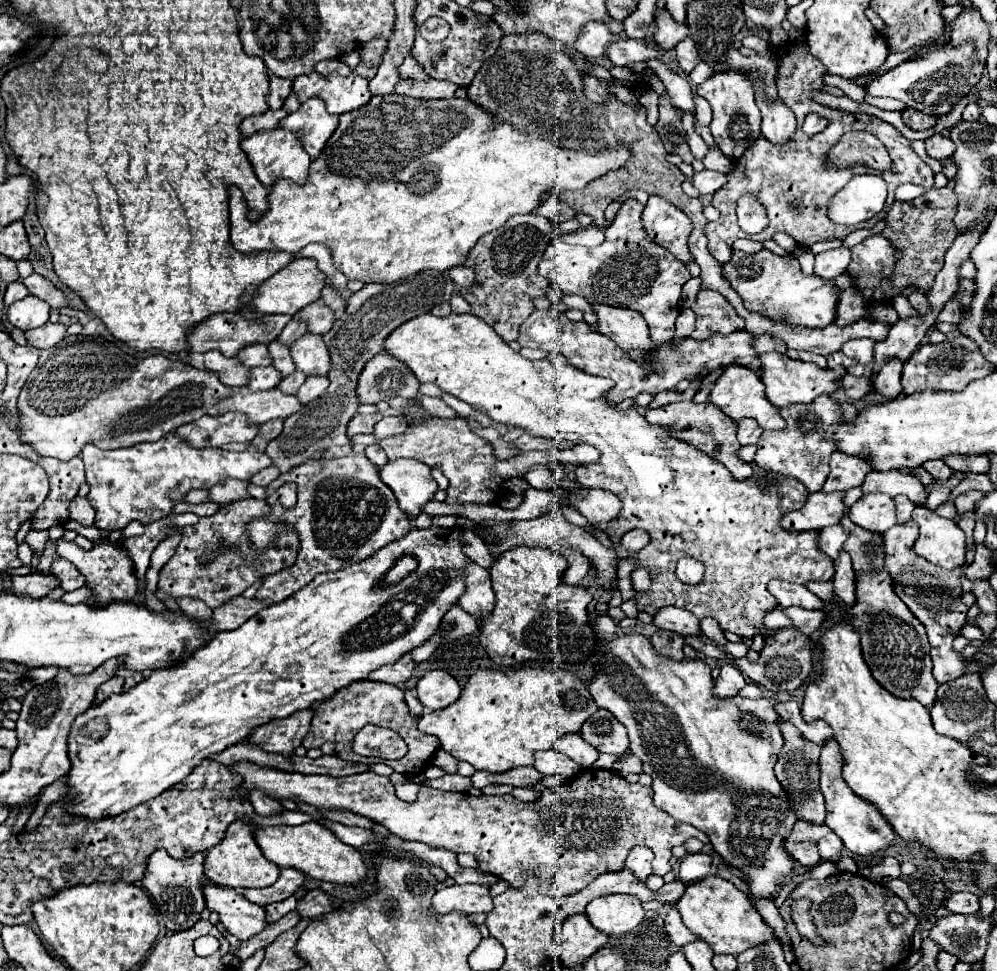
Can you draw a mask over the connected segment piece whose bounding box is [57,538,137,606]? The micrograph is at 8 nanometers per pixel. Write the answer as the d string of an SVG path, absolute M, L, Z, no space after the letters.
M61 538L61 540L57 540L57 552L61 558L69 560L71 564L75 564L81 570L81 574L87 578L87 586L93 588L93 594L95 594L99 606L107 606L117 600L131 600L135 596L137 578L133 574L133 564L123 550L113 548L109 544L97 544L93 550L83 550L75 542L67 542Z

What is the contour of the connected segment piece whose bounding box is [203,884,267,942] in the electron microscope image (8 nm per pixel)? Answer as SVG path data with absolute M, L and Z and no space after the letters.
M205 884L203 898L205 906L211 912L219 914L219 920L225 926L225 930L237 936L241 942L259 934L267 926L265 910L257 908L257 904L249 904L249 900L245 900L243 894L231 888Z

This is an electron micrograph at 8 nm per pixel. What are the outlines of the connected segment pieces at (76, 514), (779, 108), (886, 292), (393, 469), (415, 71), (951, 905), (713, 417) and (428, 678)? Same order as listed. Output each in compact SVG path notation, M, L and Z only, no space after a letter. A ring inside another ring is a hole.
M75 496L75 500L71 502L71 512L69 512L69 518L83 524L83 526L93 526L93 520L95 520L95 512L89 504L87 498L83 496Z
M753 74L753 84L755 84L755 100L763 116L761 132L763 138L767 138L771 144L785 144L793 138L797 121L794 113L781 100L769 102L763 96L763 82L759 80L757 74Z
M873 234L861 244L851 248L851 264L847 274L855 280L855 286L865 300L891 300L897 294L909 296L913 288L893 288L891 274L897 262L897 250L887 242L885 236Z
M395 460L381 468L381 480L395 492L399 506L415 518L421 508L433 500L437 484L431 476L429 466L417 460Z
M407 56L399 68L399 76L401 78L421 78L427 80L429 76L425 76L425 72L421 72L421 66L413 60L413 56Z
M951 892L945 898L945 908L953 914L973 914L979 912L979 900L971 892Z
M675 402L675 404L667 404L661 406L657 410L647 410L647 420L651 424L659 424L659 426L669 426L671 432L679 438L685 440L689 444L693 444L695 448L707 452L711 458L725 462L725 468L733 474L735 480L747 480L753 470L749 464L741 464L741 460L737 460L737 448L741 446L737 442L737 424L733 420L729 420L729 416L725 416L721 412L721 408L717 408L711 402L705 404L697 404L697 402Z
M431 670L417 682L417 698L427 710L441 710L453 704L459 694L459 682L445 670Z

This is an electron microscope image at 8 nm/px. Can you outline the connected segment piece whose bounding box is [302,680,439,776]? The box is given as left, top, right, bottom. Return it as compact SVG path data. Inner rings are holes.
M363 680L363 682L357 682L357 684L351 684L351 686L343 688L341 692L337 692L333 698L329 698L329 700L321 702L317 708L313 708L311 728L309 728L309 734L304 737L302 745L309 750L320 748L325 742L335 742L337 744L337 752L345 752L343 760L367 765L384 763L393 768L395 772L409 774L409 776L423 772L429 766L435 750L439 748L435 736L425 736L425 734L421 734L417 730L417 718L409 716L403 690L399 690L393 684L371 682L371 680ZM367 724L385 726L385 728L395 730L405 740L405 744L409 746L409 754L403 760L365 758L365 756L355 754L353 752L353 738Z

